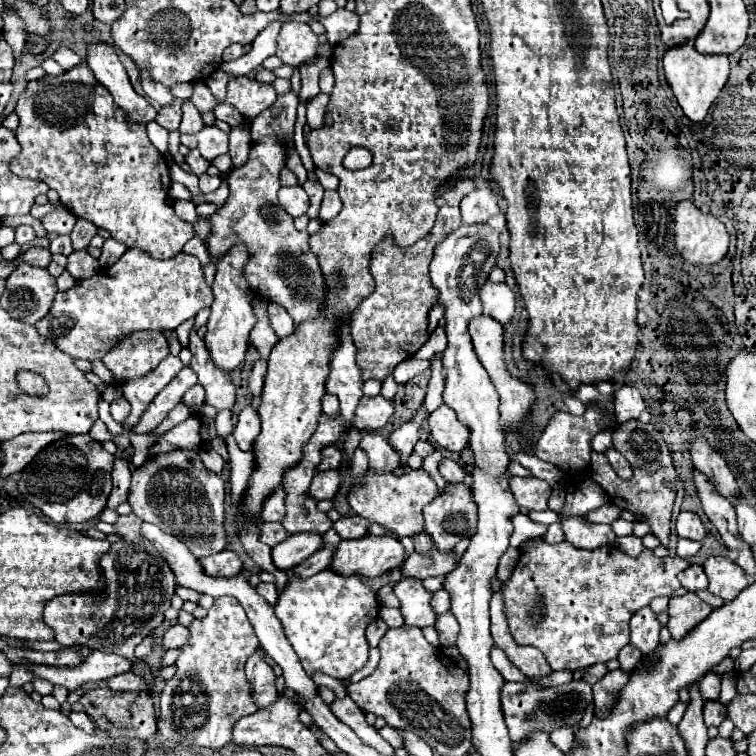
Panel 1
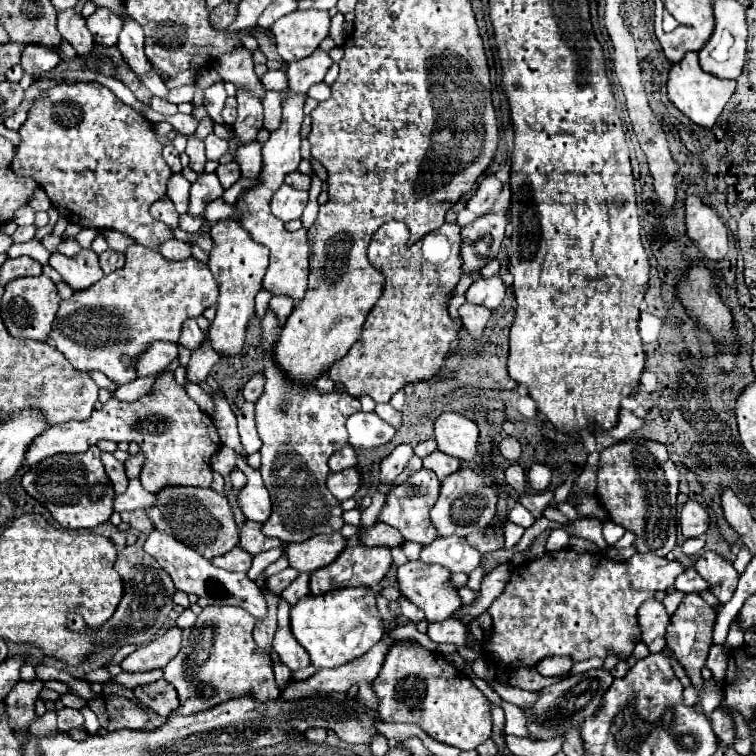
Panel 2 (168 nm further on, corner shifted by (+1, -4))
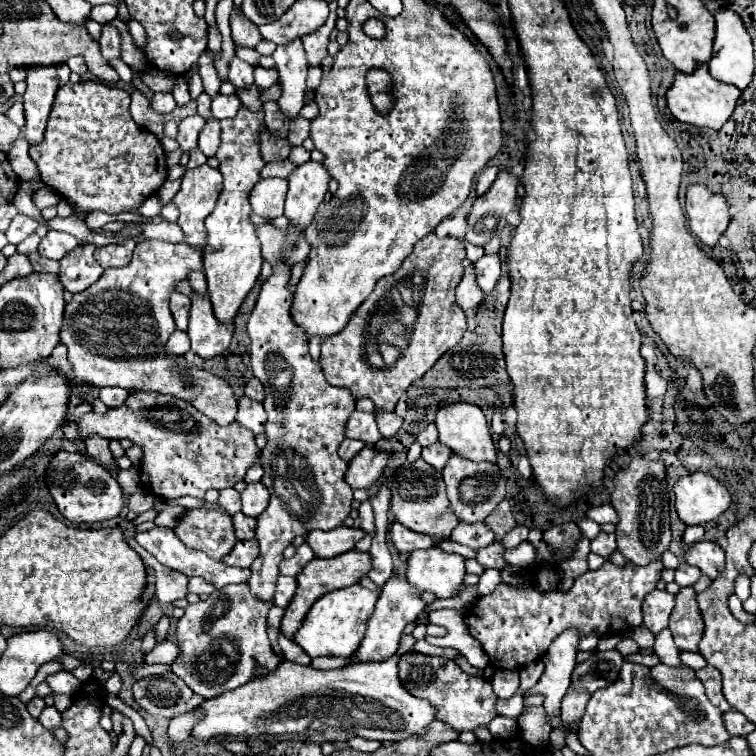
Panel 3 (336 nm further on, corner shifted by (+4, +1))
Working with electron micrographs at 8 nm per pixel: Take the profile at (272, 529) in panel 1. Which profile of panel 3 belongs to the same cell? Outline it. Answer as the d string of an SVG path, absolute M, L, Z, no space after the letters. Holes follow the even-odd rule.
M236 513L232 517L234 521L234 529L236 529L236 537L242 539L254 539L254 529L256 529L256 519L244 515L244 513Z

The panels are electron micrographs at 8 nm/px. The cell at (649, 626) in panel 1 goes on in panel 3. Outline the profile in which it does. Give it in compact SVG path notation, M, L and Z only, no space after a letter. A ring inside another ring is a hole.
M658 589L650 591L642 603L644 627L648 627L654 635L658 635L662 629L668 627L668 617L672 607L674 607L674 595Z

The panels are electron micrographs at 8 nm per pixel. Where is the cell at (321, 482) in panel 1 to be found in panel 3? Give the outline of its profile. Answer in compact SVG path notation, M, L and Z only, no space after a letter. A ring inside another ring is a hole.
M364 447L364 451L348 463L348 473L344 479L352 489L368 489L382 475L386 463L386 453L376 451L372 447Z

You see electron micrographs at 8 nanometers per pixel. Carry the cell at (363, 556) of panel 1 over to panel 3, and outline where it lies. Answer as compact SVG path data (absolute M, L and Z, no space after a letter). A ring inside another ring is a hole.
M352 549L348 553L342 553L340 557L332 557L332 559L312 559L302 569L302 573L298 575L298 591L296 591L292 603L288 605L288 609L286 609L284 617L282 617L280 631L286 633L292 639L294 637L294 631L300 627L304 615L308 613L308 609L312 607L312 603L318 597L322 597L322 595L326 595L326 593L330 593L334 589L342 589L342 587L350 587L350 585L358 583L362 577L368 575L368 569L370 567L372 567L370 555L368 553L362 553L362 551L356 551L356 549Z

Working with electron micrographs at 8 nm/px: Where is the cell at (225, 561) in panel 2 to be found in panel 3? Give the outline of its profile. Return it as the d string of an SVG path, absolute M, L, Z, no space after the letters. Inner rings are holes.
M236 541L234 549L222 559L230 567L250 567L252 561L258 557L258 541Z

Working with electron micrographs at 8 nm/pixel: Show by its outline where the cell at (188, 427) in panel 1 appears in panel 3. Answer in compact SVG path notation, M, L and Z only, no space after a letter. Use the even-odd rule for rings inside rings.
M154 391L128 395L124 405L110 407L104 415L88 411L84 417L80 417L80 421L76 421L76 427L80 429L80 437L84 437L84 441L90 435L100 435L106 439L126 437L134 445L142 447L142 489L148 489L148 493L156 497L168 499L184 495L204 499L204 493L212 487L234 487L236 481L244 479L246 469L256 463L260 455L254 435L236 421L230 427L220 427L200 411L192 409L192 403Z

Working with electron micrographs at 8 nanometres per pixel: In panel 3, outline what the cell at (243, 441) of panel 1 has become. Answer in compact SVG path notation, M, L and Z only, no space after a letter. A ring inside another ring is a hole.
M242 397L238 401L236 421L240 425L244 425L244 429L250 429L254 435L260 435L260 433L264 433L264 425L266 425L266 411L264 411L262 403Z

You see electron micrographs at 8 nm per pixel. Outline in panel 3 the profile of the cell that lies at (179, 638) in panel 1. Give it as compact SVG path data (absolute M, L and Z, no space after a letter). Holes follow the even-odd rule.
M164 639L150 653L144 655L144 663L148 663L148 665L152 665L152 663L172 663L176 659L176 655L178 655L176 645L172 641Z

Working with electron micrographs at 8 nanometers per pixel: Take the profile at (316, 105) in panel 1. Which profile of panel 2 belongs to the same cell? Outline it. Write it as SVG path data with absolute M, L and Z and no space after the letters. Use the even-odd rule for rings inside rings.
M325 82L313 84L313 86L309 88L309 92L307 92L307 96L309 96L309 98L317 98L319 102L321 102L321 100L327 100L327 98L329 98L329 94L331 94L331 88L329 88Z

